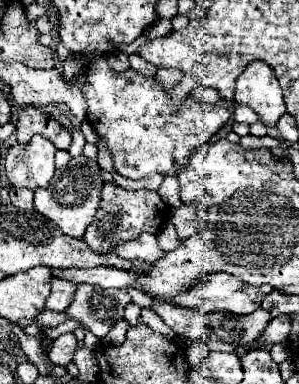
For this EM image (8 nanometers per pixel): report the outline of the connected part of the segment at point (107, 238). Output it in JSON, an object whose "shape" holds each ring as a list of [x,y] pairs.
{"shape":[[[106,183],[98,207],[98,215],[94,217],[94,223],[86,229],[86,243],[94,247],[94,251],[108,253],[114,243],[124,243],[126,239],[134,239],[134,235],[140,233],[160,233],[162,225],[168,221],[168,205],[160,199],[156,191],[128,191],[114,183]]]}

